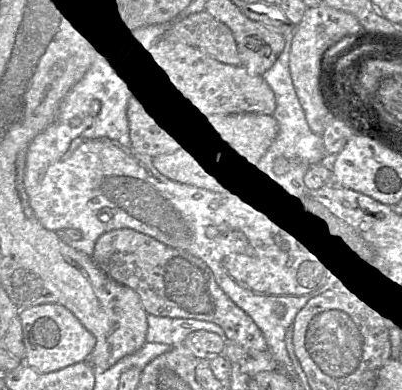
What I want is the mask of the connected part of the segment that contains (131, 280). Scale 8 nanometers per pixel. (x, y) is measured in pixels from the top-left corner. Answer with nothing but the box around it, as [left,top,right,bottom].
[92,228,268,351]

